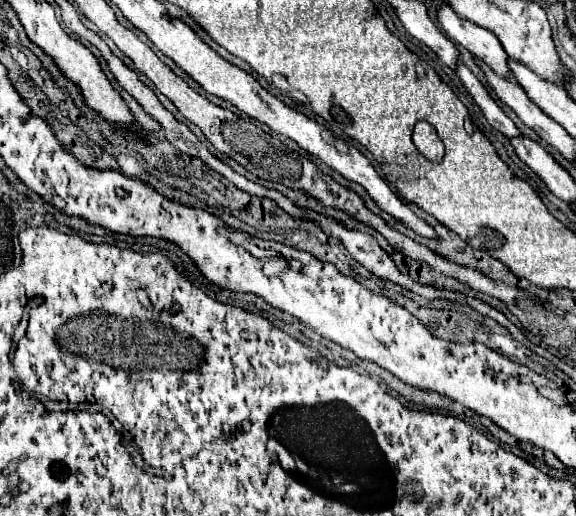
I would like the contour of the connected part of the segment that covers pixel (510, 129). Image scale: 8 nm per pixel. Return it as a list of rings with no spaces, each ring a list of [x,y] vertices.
[[[460,65],[456,69],[460,81],[464,83],[464,87],[468,89],[468,93],[474,97],[474,101],[478,103],[478,107],[484,111],[484,117],[488,119],[488,123],[500,131],[502,135],[506,135],[508,139],[514,139],[514,137],[520,137],[522,131],[514,125],[514,121],[502,111],[502,107],[492,99],[492,95],[488,93],[488,89],[478,81],[478,77],[466,67],[466,65]]]

